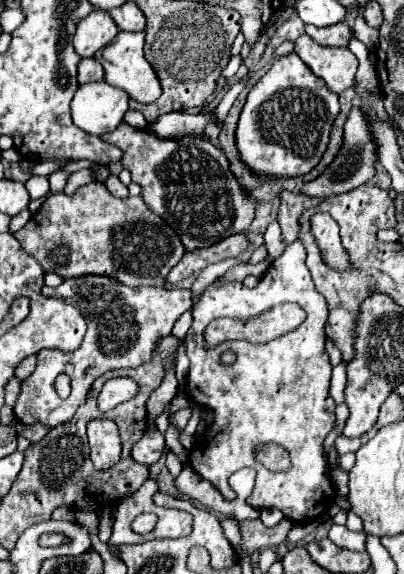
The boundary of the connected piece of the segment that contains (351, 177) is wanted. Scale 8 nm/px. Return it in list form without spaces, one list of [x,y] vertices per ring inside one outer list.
[[[352,104],[350,116],[344,124],[342,138],[344,138],[344,142],[342,142],[342,148],[338,150],[338,156],[332,160],[332,164],[318,178],[304,182],[304,186],[300,188],[302,194],[312,196],[312,198],[328,198],[330,194],[350,192],[350,190],[354,190],[374,178],[374,174],[376,174],[376,140],[372,136],[370,120],[358,104]]]

